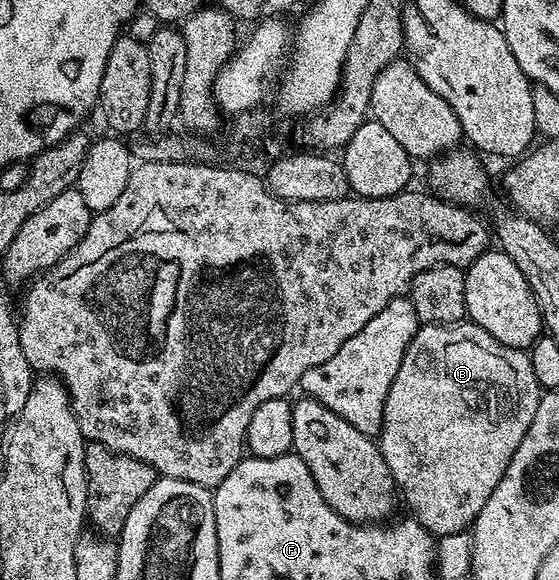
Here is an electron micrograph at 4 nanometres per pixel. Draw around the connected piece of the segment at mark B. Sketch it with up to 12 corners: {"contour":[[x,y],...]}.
{"contour":[[471,320],[421,325],[378,445],[433,536],[465,533],[542,388]]}

